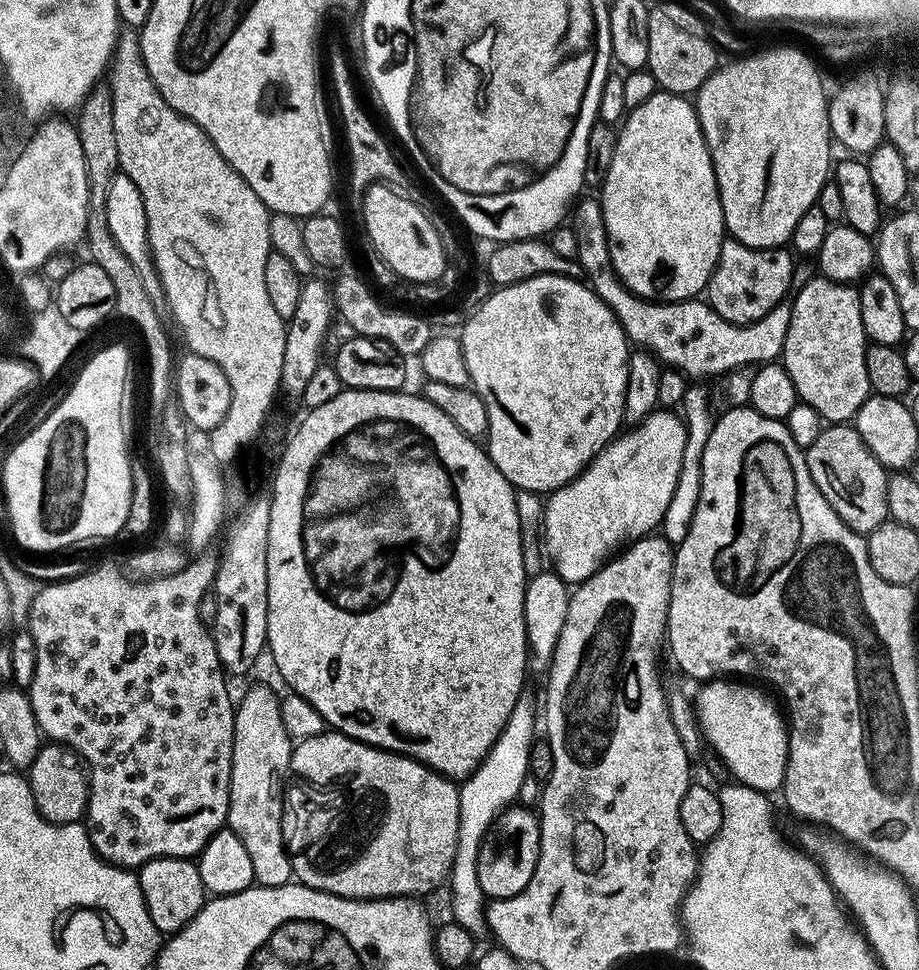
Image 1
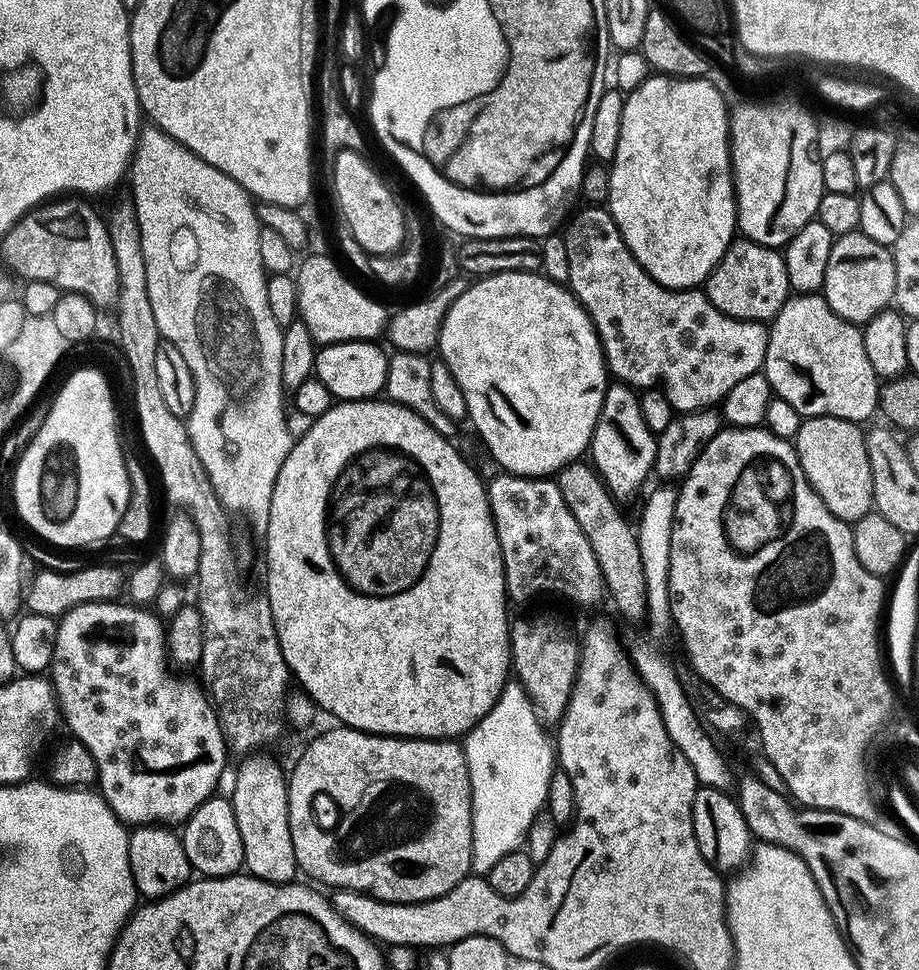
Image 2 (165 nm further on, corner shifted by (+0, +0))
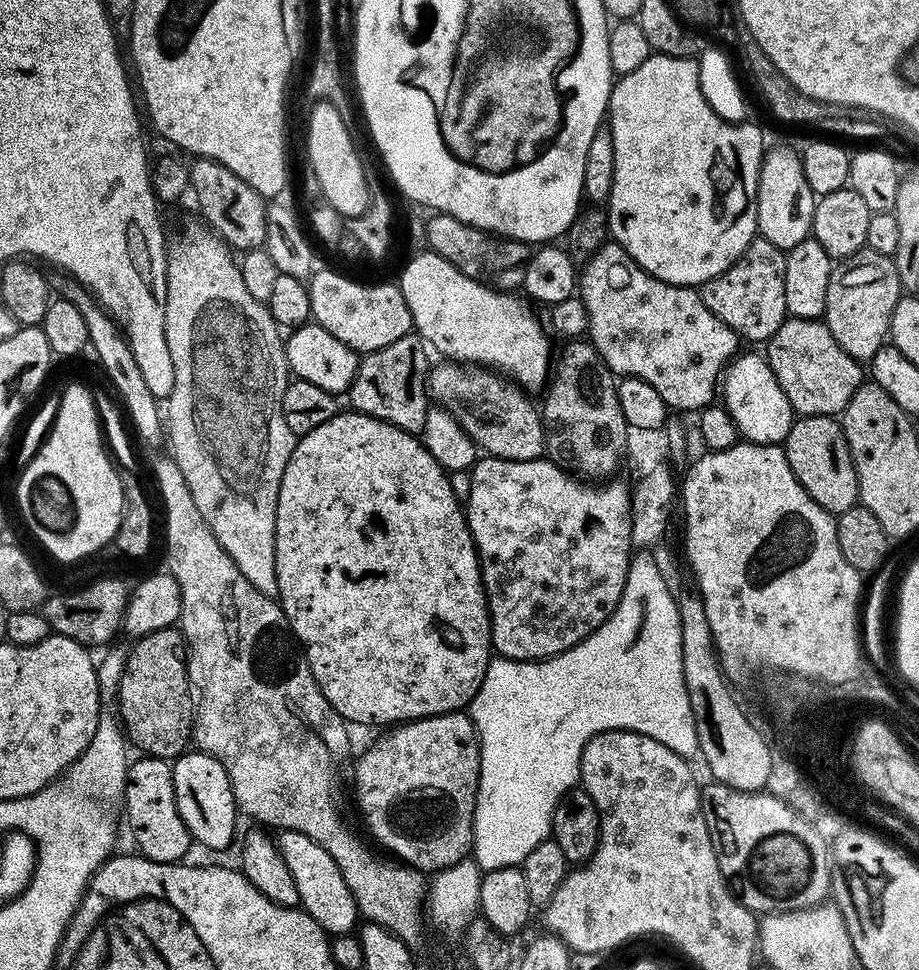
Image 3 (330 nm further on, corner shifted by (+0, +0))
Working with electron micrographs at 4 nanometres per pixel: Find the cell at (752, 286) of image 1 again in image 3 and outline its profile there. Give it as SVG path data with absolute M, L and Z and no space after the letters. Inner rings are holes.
M754 238L725 272L699 285L698 291L702 302L706 302L706 310L726 322L741 341L766 342L788 316L785 249L774 246L769 240Z

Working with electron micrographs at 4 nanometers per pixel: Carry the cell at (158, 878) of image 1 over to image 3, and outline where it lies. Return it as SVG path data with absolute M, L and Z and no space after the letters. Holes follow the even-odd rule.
M141 755L128 765L128 777L124 783L122 809L128 815L128 828L136 839L139 855L159 864L175 864L183 861L188 847L193 847L192 836L186 830L186 822L178 814L174 798L172 764L156 756Z

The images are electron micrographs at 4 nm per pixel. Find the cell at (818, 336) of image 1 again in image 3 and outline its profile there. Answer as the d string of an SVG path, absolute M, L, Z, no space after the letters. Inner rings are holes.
M793 316L786 318L782 326L778 326L776 333L766 341L766 359L774 378L778 378L778 386L782 386L782 394L790 402L793 413L797 417L801 416L836 416L843 413L844 407L854 398L854 394L859 390L861 384L865 383L866 372L862 369L861 361L850 358L838 342L834 342L834 334L830 334L827 324L823 319L807 320Z

